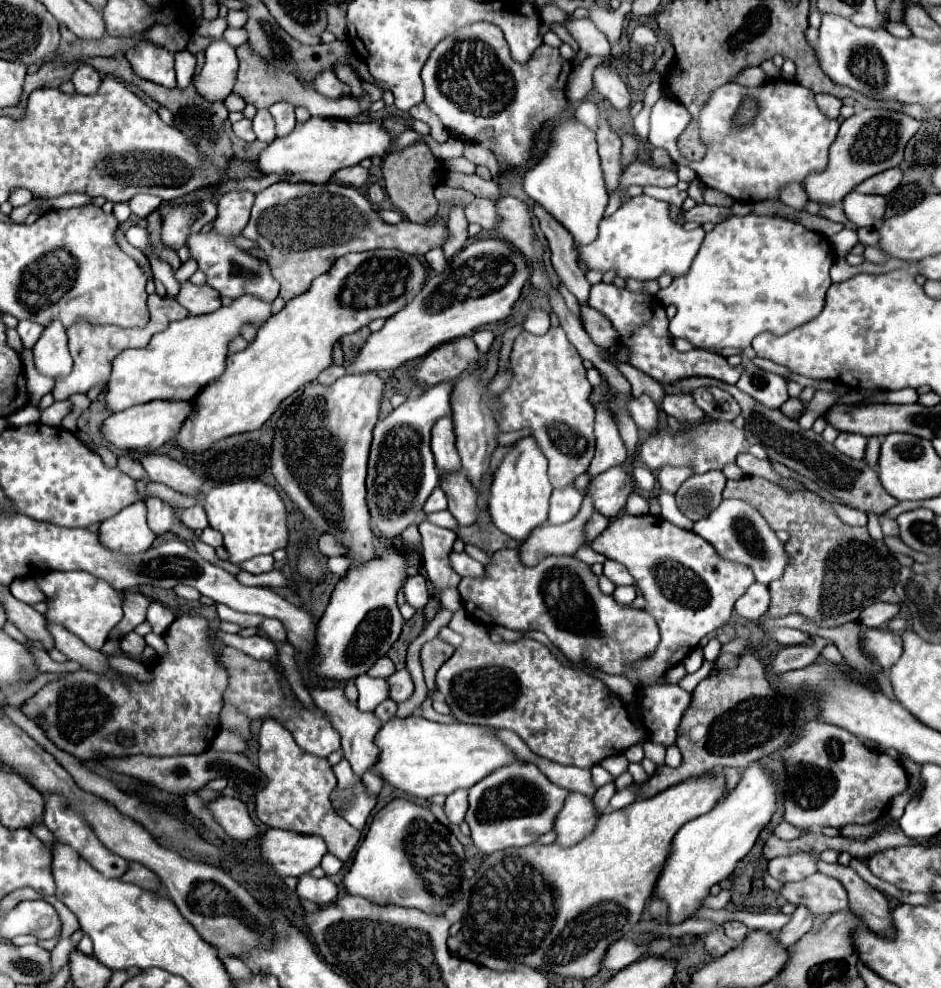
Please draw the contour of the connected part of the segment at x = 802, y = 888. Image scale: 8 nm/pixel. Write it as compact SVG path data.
M814 873L804 881L786 883L780 895L796 905L806 905L818 921L824 921L836 911L848 909L848 893L834 877Z

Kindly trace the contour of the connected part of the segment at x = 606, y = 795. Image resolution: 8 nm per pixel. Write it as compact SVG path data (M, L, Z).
M610 781L608 785L604 785L604 787L600 787L598 791L596 791L596 795L594 795L594 807L602 813L602 811L606 811L606 807L608 807L608 803L610 803L610 797L616 793L616 785L614 785L614 781Z

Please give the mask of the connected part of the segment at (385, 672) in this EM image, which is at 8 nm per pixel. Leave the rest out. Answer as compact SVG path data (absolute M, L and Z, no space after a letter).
M384 655L384 657L380 657L380 661L376 661L376 665L372 665L372 669L368 669L368 673L366 675L370 675L370 677L390 677L392 673L394 673L396 669L394 669L394 663Z

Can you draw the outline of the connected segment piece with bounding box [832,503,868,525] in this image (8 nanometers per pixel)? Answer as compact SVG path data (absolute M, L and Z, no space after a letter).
M832 503L832 505L834 505L834 509L836 509L836 513L838 513L838 517L844 519L848 525L866 525L866 523L868 523L866 513L860 513L858 509L850 509L850 507L836 505L836 503Z

